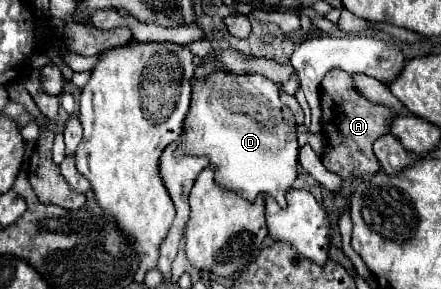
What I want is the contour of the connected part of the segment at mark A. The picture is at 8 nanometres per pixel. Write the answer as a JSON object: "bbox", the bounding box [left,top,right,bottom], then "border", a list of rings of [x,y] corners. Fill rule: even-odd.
{"bbox":[321,68,395,176],"border":[[[333,68],[325,74],[321,82],[321,104],[323,104],[323,132],[327,138],[327,150],[323,156],[323,164],[339,174],[345,176],[373,176],[379,172],[379,160],[373,154],[373,142],[389,132],[389,122],[395,114],[381,106],[373,104],[363,98],[355,88],[347,72],[341,68]]]}

